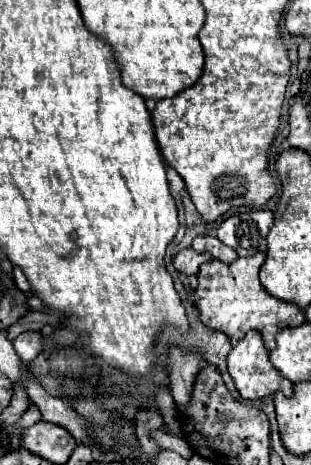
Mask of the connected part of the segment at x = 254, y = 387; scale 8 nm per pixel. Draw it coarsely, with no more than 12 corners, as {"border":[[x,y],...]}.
{"border":[[250,330],[228,354],[242,398],[258,400],[294,384],[268,360],[262,336]]}

